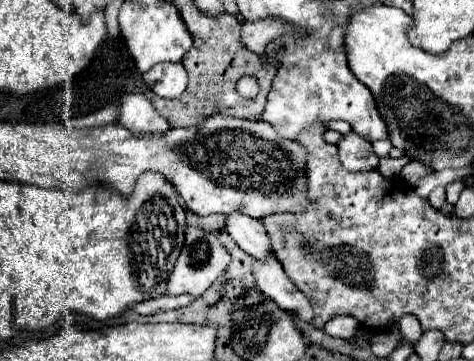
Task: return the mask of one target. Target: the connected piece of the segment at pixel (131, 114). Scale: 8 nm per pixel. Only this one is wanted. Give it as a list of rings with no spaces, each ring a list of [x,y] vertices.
[[[129,93],[121,97],[117,123],[133,133],[165,135],[169,129],[169,121],[155,111],[151,99],[147,99],[143,93]]]

